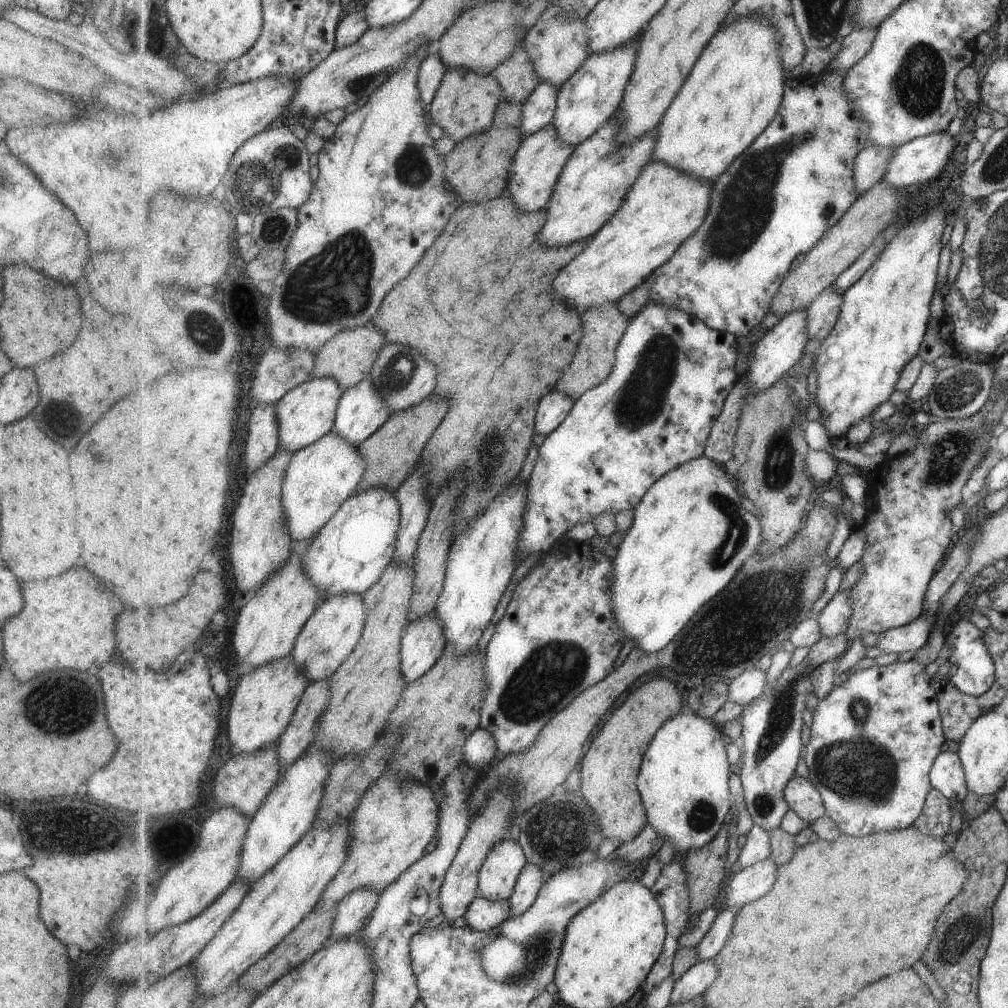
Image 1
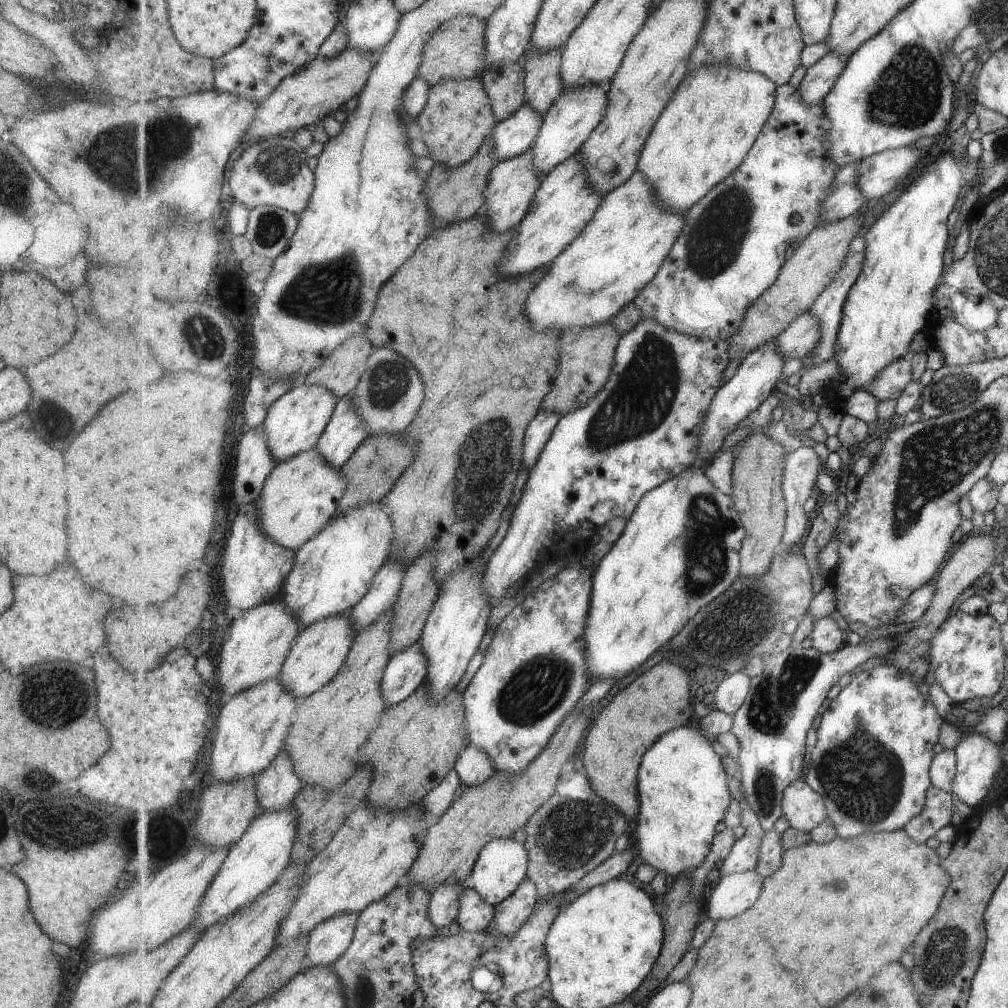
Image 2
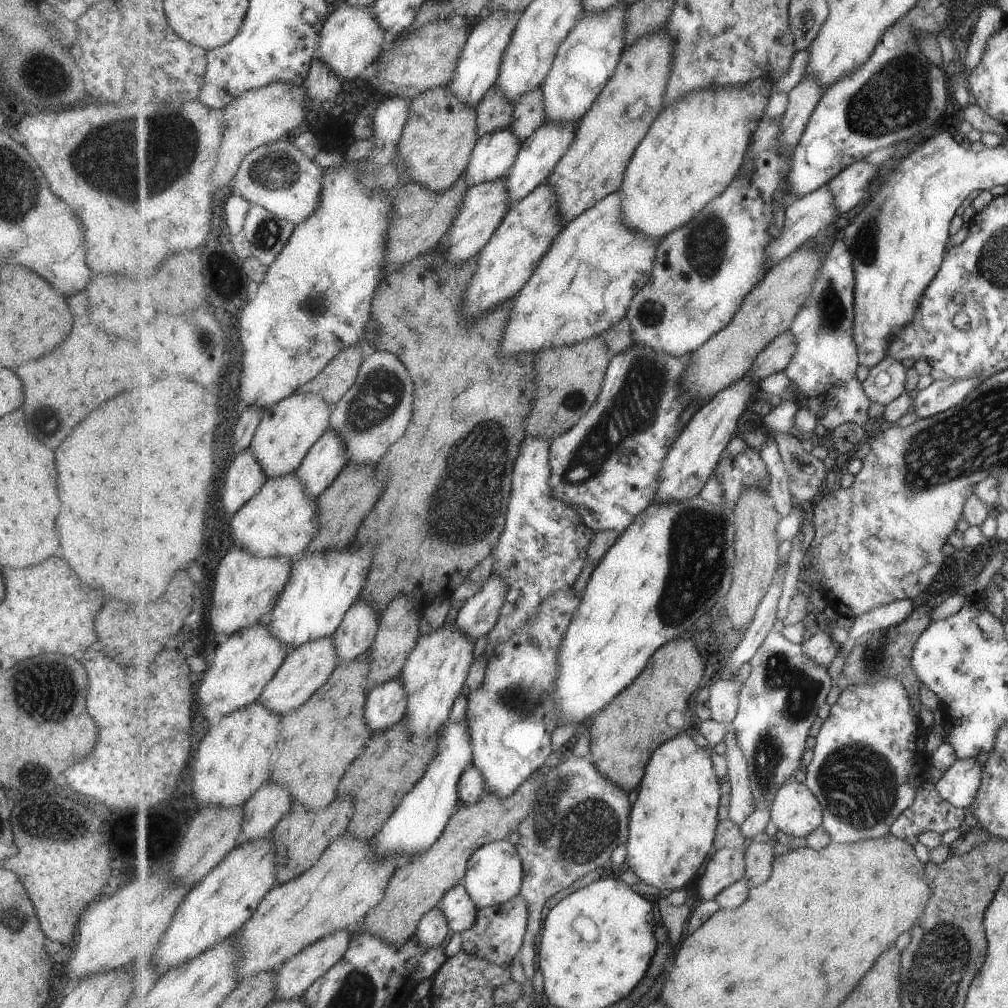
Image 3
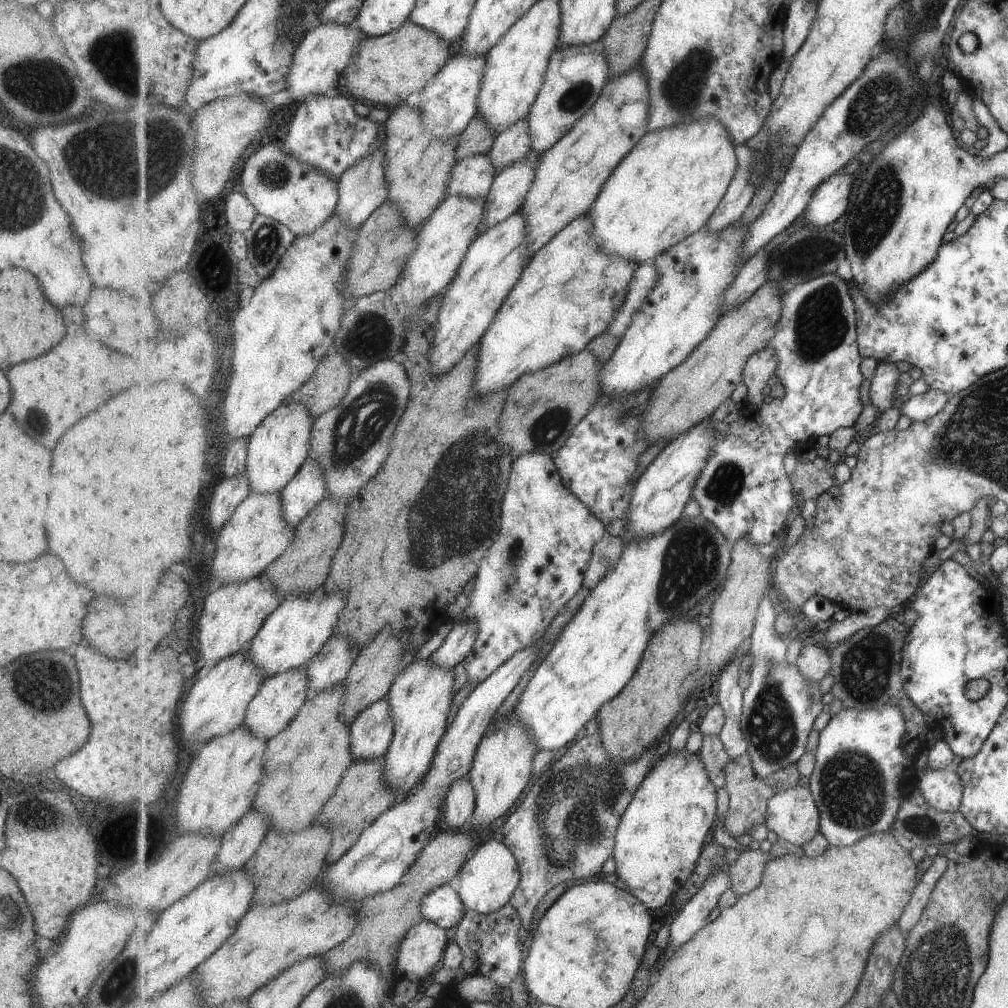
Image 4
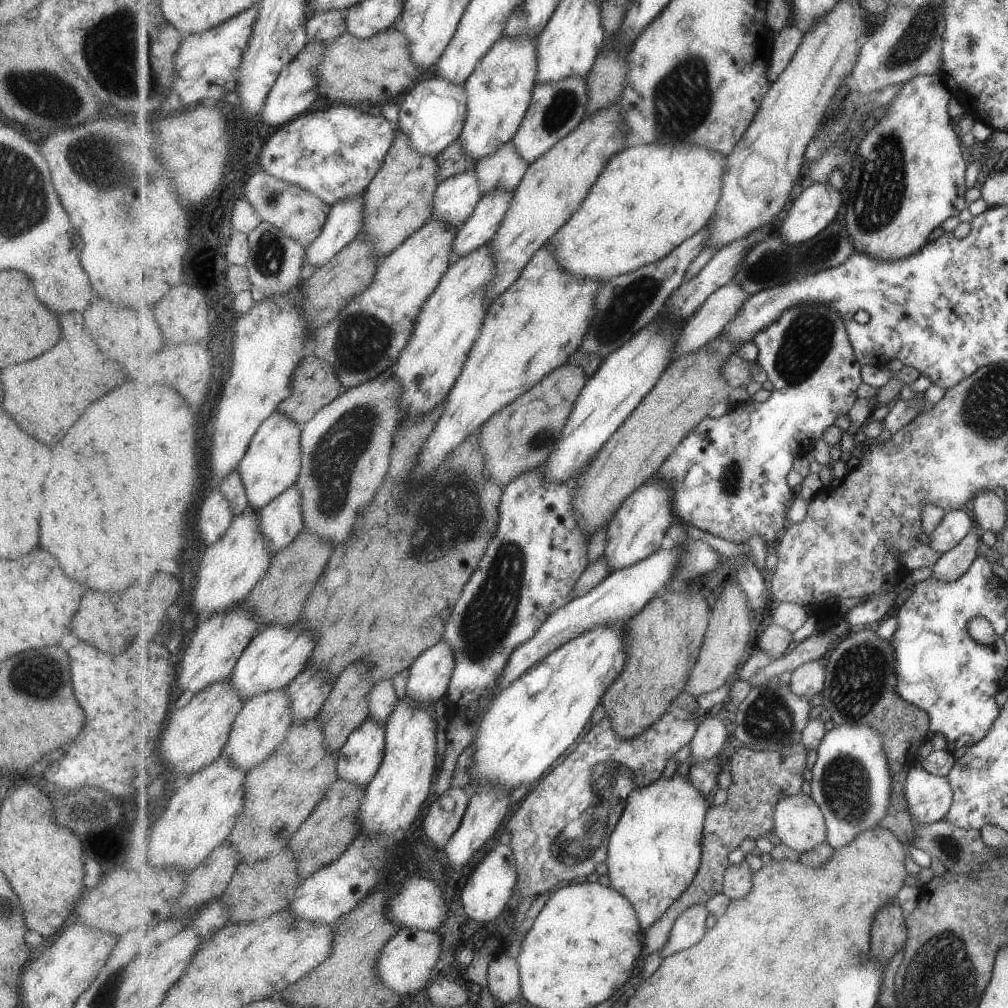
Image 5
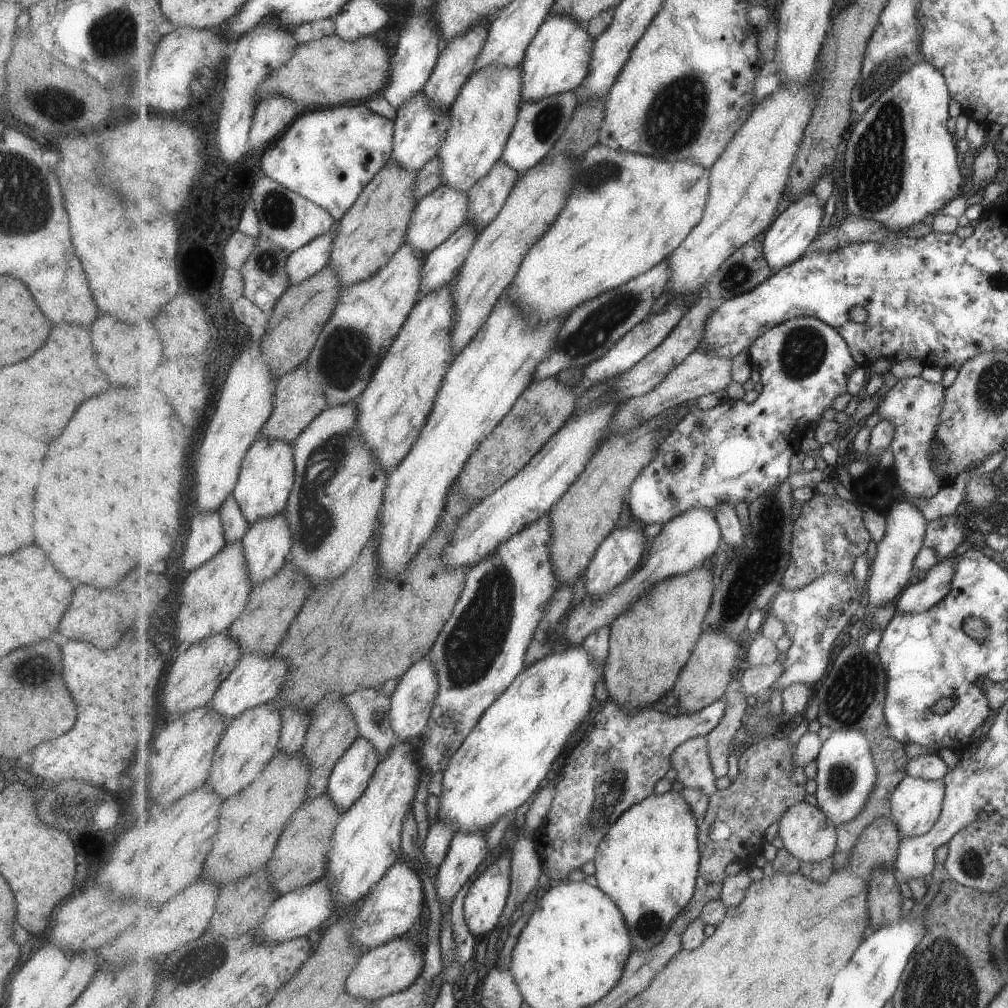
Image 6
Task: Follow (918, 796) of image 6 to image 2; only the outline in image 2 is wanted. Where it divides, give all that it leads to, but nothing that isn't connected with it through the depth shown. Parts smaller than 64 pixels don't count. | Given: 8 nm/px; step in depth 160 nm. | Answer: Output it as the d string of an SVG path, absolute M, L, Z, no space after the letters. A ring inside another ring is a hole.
M971 731L952 749L956 751L956 776L953 778L951 796L958 798L973 809L985 799L987 792L991 792L989 786L993 782L997 768L1001 766L1003 741L994 741L986 734Z

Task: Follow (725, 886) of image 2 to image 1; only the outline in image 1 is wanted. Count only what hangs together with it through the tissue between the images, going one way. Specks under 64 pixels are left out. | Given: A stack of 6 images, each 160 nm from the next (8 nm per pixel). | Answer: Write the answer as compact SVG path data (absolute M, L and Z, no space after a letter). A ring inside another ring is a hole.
M773 857L747 868L737 868L730 883L723 888L724 898L719 908L740 906L765 896L777 882L780 864Z

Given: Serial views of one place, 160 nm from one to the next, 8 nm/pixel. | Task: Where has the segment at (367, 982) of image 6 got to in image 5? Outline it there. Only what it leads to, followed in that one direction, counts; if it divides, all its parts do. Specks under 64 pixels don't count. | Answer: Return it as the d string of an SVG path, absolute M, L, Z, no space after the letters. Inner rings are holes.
M403 927L381 950L377 960L377 978L389 986L389 990L407 998L410 994L420 994L427 989L429 980L439 978L437 962L443 954L443 940L438 931L427 931L419 928Z

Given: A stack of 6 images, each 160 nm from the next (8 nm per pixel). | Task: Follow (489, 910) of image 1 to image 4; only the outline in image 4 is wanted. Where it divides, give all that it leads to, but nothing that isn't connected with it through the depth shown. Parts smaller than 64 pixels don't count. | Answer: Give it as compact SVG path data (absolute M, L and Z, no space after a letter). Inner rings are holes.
M456 884L443 885L422 901L423 918L447 930L463 920L467 909Z

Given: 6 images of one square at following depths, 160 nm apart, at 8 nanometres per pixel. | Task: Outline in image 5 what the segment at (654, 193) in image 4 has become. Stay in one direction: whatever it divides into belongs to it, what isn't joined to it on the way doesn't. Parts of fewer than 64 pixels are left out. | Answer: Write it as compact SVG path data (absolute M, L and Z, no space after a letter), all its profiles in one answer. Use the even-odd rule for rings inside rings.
M646 143L641 146L627 146L621 152L617 153L611 161L608 162L608 166L604 172L600 174L596 184L592 187L588 198L585 203L577 210L577 213L563 226L562 230L550 240L549 244L556 248L556 258L560 262L562 269L582 278L599 279L603 282L609 282L616 277L637 271L643 266L658 262L668 256L680 246L692 238L697 232L700 232L704 227L708 226L708 223L712 220L716 214L716 208L720 204L723 188L724 188L724 176L726 169L728 168L728 156L705 143L683 143L676 147L675 145L668 144L651 144Z

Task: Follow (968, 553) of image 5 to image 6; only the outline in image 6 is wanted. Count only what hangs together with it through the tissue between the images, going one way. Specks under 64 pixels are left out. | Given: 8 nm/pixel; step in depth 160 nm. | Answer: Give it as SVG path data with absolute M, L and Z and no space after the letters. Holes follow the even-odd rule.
M946 558L930 568L926 577L914 585L908 585L897 602L897 611L921 612L935 606L950 587L957 558Z

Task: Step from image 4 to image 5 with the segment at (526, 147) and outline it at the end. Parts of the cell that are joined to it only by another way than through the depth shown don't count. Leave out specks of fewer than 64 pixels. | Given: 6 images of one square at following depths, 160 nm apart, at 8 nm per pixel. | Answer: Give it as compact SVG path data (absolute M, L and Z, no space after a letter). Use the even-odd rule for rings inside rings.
M512 140L475 165L479 187L487 194L496 189L515 192L528 172L530 163L523 158Z

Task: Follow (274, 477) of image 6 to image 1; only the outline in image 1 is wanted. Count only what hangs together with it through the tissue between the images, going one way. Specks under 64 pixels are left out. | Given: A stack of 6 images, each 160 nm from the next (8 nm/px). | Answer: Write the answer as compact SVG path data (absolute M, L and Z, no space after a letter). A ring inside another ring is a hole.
M319 377L301 383L290 390L279 402L278 421L280 424L280 446L297 452L312 445L334 430L336 416L344 391L340 382L333 377Z

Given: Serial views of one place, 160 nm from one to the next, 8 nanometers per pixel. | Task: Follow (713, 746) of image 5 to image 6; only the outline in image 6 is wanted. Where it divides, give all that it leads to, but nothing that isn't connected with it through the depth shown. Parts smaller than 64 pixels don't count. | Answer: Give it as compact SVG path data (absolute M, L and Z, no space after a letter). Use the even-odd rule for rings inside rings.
M701 735L685 741L672 758L673 769L677 772L677 782L684 788L691 787L711 796L717 792L715 771L713 770L708 735Z

